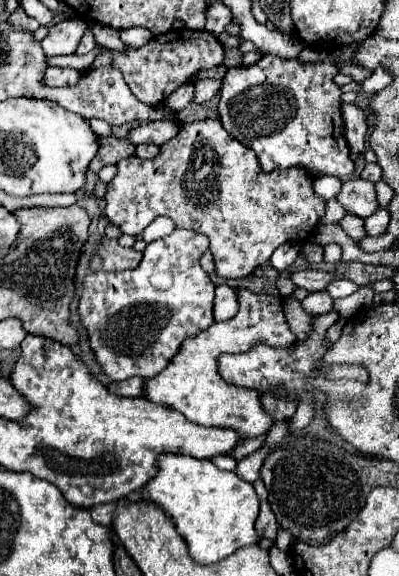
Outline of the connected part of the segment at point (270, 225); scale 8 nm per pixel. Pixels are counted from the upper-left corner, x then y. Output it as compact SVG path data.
M216 119L194 121L182 125L178 135L160 147L154 159L128 157L118 163L118 175L108 183L106 189L106 217L128 235L140 235L148 223L158 215L170 217L176 227L200 231L210 239L210 251L214 255L216 275L226 279L238 279L250 275L258 265L266 265L274 249L286 241L306 241L324 215L326 201L312 191L312 177L302 167L290 171L262 173L254 151L236 141L222 123Z

